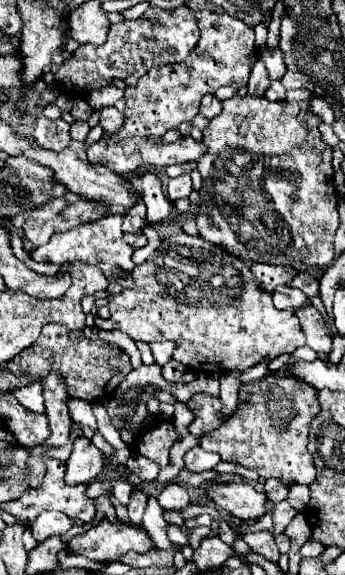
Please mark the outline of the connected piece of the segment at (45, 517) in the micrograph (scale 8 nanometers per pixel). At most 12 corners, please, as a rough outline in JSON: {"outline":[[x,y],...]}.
{"outline":[[43,511],[31,533],[35,541],[63,535],[73,527],[67,515]]}

